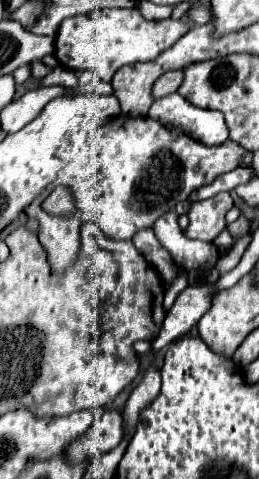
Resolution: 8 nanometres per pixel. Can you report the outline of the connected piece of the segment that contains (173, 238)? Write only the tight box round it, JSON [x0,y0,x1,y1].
[154,204,219,271]

